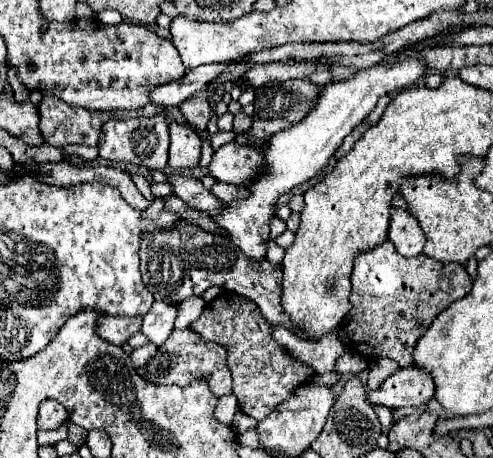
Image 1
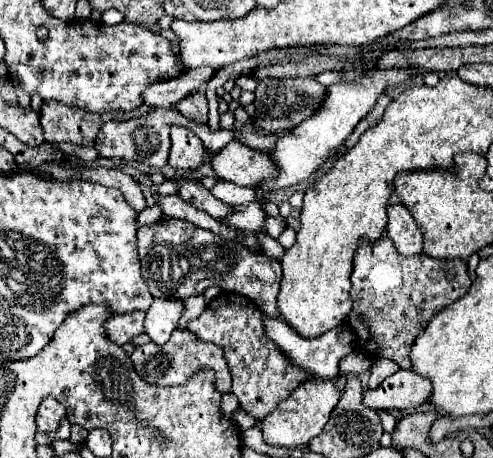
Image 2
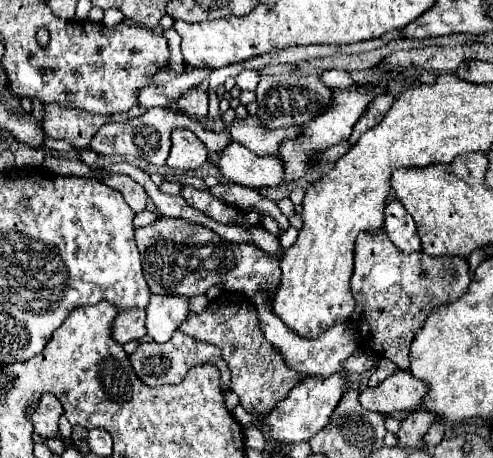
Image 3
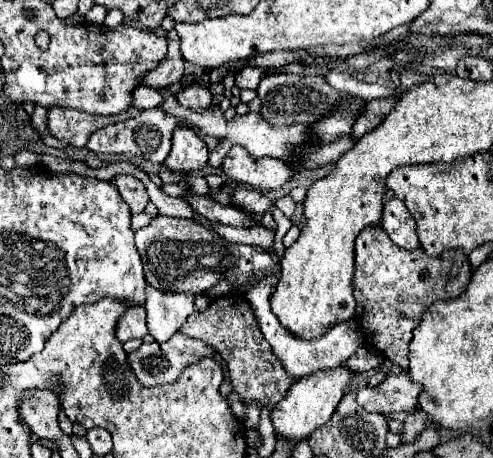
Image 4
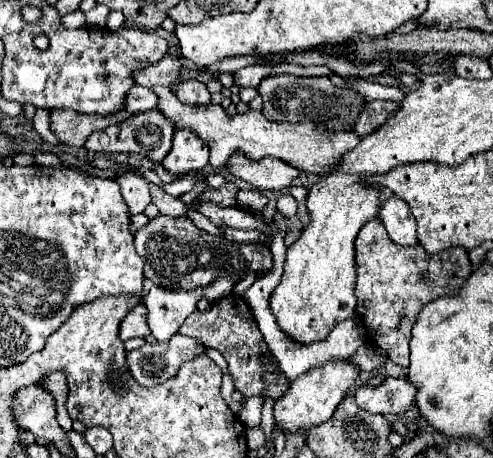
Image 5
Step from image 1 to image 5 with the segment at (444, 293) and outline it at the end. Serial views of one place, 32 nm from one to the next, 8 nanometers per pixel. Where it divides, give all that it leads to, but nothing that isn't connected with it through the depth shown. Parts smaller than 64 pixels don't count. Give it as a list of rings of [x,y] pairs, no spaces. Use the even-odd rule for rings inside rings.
[[[376,218],[370,220],[355,240],[356,252],[356,298],[358,316],[368,328],[368,340],[388,352],[388,358],[400,366],[408,366],[410,330],[420,310],[446,294],[454,294],[460,284],[470,276],[472,262],[462,246],[448,248],[430,256],[420,244],[402,248],[392,242],[384,224]]]

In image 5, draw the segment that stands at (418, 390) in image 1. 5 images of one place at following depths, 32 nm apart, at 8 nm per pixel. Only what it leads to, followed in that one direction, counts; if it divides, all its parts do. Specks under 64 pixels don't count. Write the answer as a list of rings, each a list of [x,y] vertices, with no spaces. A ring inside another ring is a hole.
[[[386,378],[378,388],[360,386],[356,404],[370,414],[404,414],[414,404],[416,388],[406,378]]]

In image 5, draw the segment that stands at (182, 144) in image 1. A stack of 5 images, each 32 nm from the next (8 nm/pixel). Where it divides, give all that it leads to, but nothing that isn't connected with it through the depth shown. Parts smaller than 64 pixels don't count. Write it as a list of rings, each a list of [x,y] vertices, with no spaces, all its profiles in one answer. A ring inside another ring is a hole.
[[[176,130],[170,154],[162,160],[164,170],[172,178],[180,178],[208,164],[208,146],[190,130]]]

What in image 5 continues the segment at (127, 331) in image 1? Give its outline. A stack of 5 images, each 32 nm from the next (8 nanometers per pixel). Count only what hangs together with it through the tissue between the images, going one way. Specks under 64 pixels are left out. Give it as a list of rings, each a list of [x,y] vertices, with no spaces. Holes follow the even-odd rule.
[[[144,304],[136,306],[134,310],[128,312],[128,316],[122,320],[120,324],[120,338],[122,340],[128,340],[128,338],[146,338],[150,334],[150,328],[148,328],[148,310],[144,308]]]

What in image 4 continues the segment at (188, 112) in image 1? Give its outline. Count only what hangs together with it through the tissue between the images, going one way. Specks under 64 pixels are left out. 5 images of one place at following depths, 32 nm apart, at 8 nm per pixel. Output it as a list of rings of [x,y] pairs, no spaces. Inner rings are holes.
[[[188,84],[188,88],[180,90],[180,96],[176,96],[178,102],[192,110],[206,110],[212,102],[212,94],[202,84]]]

